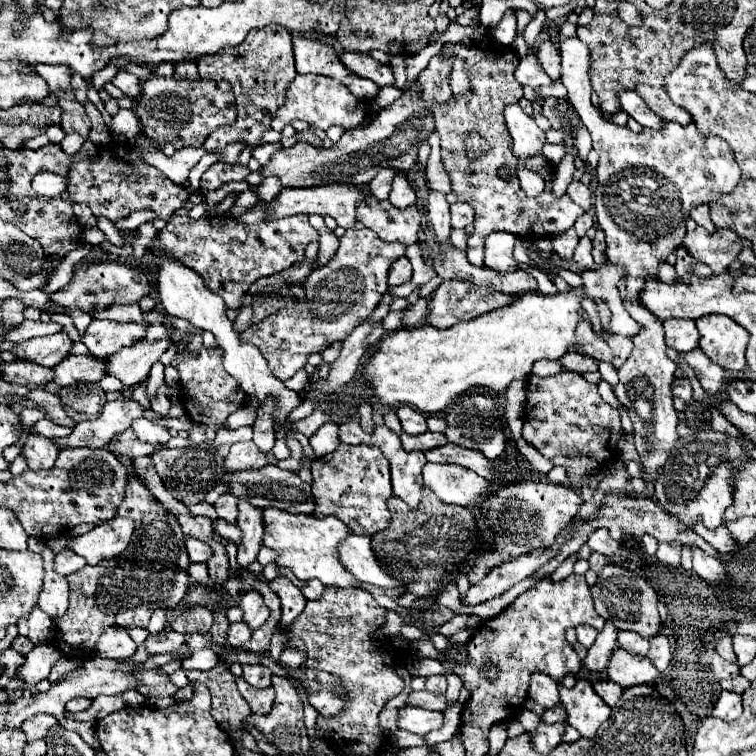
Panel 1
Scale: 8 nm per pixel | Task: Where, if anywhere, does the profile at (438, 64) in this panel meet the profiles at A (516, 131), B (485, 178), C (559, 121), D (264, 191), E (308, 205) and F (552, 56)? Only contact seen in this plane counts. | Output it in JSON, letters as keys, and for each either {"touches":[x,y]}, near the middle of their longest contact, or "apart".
{"A":"apart","B":{"touches":[449,86]},"C":"apart","D":{"touches":[276,179]},"E":{"touches":[325,184]},"F":"apart"}

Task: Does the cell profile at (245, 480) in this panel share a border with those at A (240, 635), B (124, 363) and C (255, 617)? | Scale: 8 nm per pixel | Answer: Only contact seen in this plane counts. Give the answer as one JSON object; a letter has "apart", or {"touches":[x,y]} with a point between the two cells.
{"A":"apart","B":"apart","C":"apart"}

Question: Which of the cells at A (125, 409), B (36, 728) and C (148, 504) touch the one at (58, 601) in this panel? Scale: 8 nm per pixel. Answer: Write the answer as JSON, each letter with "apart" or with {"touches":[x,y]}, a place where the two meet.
{"A":"apart","B":"apart","C":{"touches":[69,598]}}

